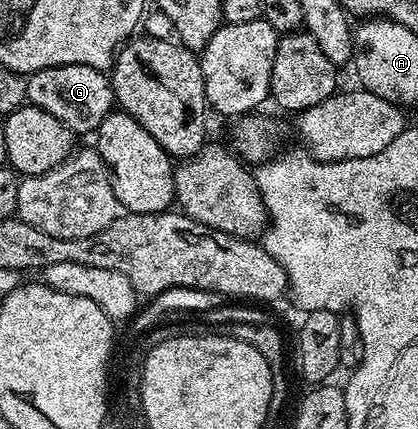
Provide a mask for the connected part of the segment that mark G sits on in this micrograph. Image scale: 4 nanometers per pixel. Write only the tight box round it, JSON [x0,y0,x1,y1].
[27,66,116,134]

